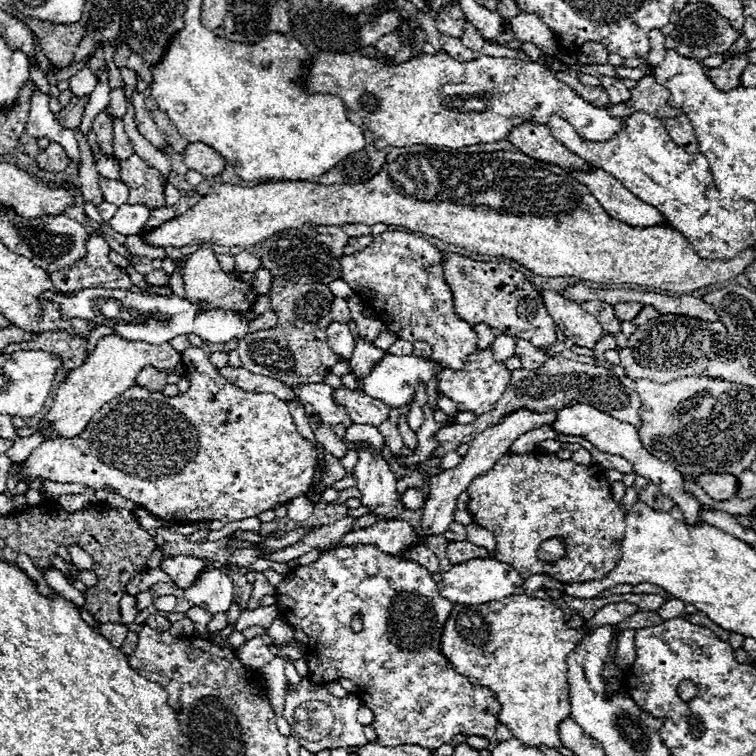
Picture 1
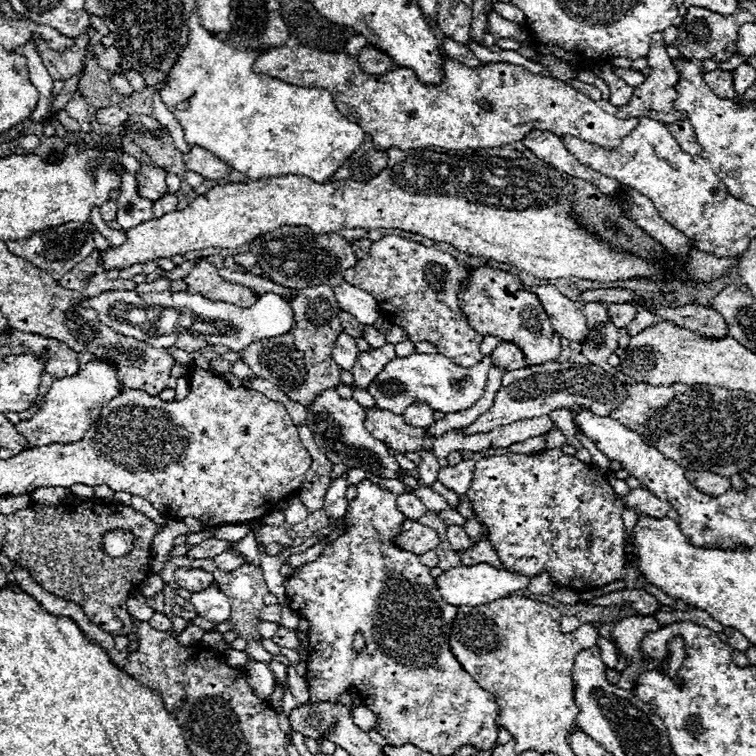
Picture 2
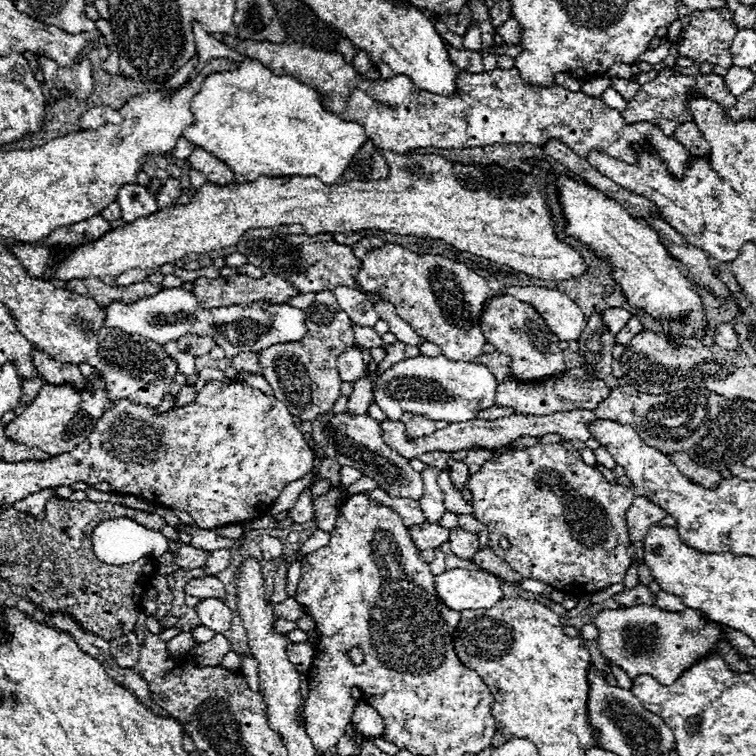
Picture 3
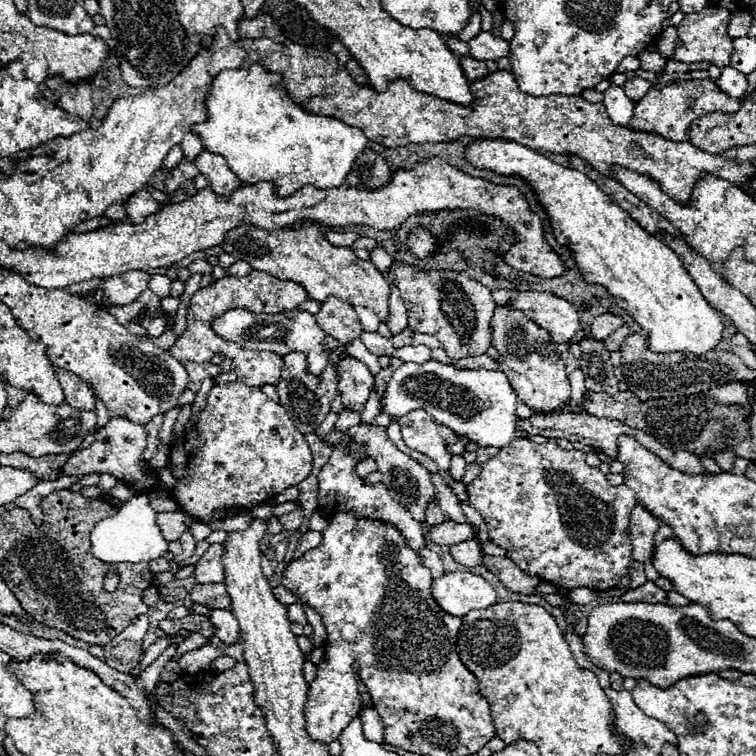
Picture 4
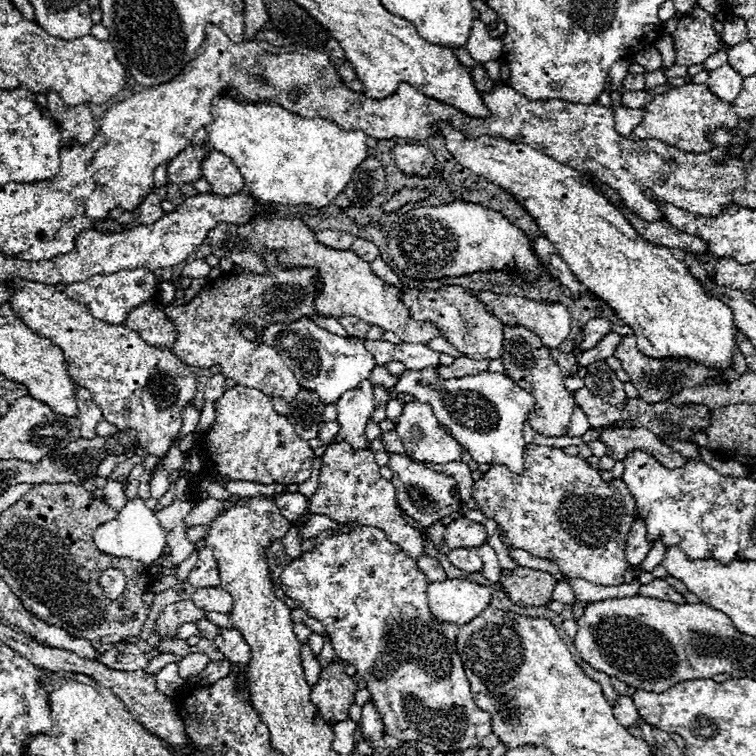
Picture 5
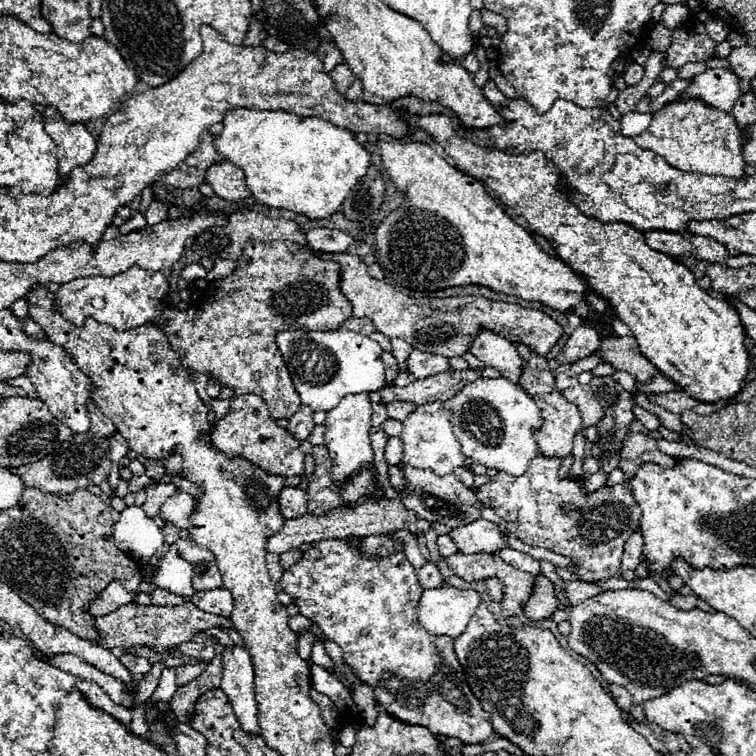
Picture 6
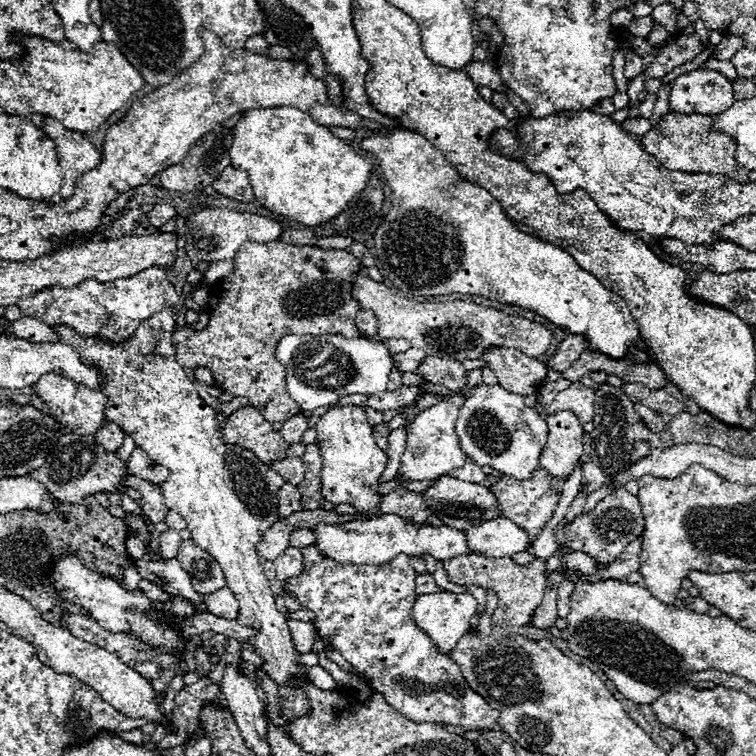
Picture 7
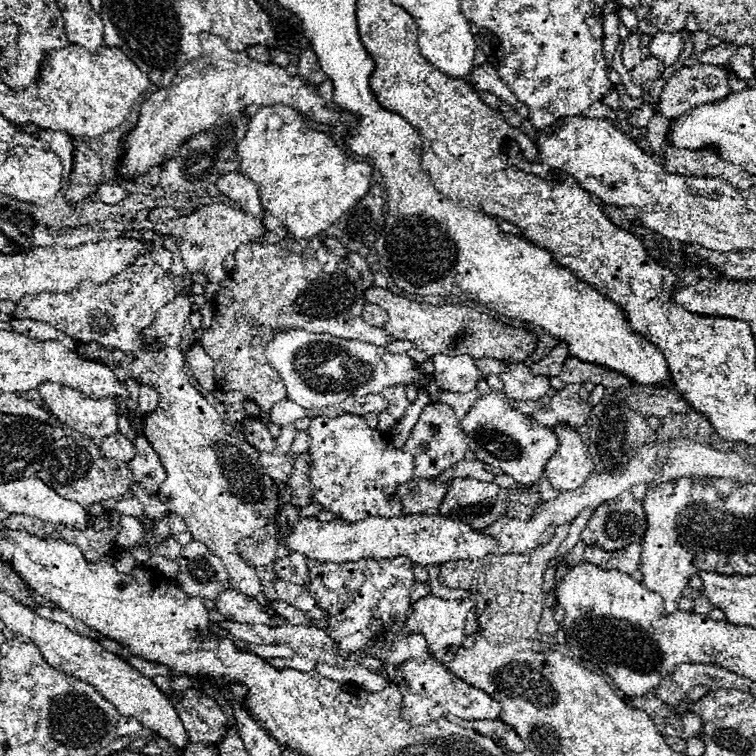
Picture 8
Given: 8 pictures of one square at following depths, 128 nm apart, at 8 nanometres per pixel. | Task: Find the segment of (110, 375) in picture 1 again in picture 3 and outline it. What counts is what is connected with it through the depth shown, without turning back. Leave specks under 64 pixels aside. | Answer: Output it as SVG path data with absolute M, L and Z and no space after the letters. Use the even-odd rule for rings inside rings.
M94 376L92 380L96 388L94 394L90 394L88 390L78 394L70 386L44 384L40 392L36 394L36 398L26 406L26 410L20 416L16 416L8 426L4 426L6 438L32 448L36 446L42 452L52 456L58 456L62 452L68 452L70 448L76 448L80 442L84 442L90 436L104 408L112 404L104 394L104 382L98 376Z

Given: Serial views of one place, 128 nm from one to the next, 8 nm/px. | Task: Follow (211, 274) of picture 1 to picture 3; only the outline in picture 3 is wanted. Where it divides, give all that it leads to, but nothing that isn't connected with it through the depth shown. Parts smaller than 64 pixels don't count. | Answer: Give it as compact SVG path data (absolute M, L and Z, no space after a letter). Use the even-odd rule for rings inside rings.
M244 274L226 276L226 278L198 278L194 282L192 294L202 306L232 306L232 304L250 304L250 302L274 302L288 304L298 290L280 276L262 276L250 278Z

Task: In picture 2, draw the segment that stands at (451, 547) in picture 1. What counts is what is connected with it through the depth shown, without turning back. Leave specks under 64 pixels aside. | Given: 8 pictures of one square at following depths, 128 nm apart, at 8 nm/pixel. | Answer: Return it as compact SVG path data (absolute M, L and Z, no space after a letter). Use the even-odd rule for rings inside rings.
M484 528L484 536L480 538L480 542L476 542L472 548L468 548L466 552L460 552L460 562L462 564L490 564L494 568L504 568L502 562L496 556L496 550L492 548L490 540L488 540L488 530Z

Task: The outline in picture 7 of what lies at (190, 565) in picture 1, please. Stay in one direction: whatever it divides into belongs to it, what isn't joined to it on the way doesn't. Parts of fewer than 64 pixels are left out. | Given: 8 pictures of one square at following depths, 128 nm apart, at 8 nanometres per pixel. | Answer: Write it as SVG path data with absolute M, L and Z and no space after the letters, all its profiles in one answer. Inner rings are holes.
M222 588L214 594L206 594L204 604L206 604L208 612L212 612L214 616L230 618L230 620L238 618L238 600L228 588Z

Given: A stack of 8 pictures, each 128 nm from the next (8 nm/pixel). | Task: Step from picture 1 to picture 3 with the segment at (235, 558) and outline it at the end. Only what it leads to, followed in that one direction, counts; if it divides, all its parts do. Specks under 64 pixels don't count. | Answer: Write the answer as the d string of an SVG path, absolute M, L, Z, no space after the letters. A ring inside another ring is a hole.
M220 548L220 550L212 550L206 564L204 564L204 570L208 576L216 576L218 572L226 570L226 566L230 564L230 550L226 548Z

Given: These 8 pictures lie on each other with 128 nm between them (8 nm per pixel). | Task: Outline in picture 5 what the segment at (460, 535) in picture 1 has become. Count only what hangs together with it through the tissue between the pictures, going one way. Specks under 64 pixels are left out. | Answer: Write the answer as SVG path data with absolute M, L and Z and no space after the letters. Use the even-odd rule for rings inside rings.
M458 548L448 554L448 560L452 566L464 570L464 572L482 572L482 560L478 556L476 548Z

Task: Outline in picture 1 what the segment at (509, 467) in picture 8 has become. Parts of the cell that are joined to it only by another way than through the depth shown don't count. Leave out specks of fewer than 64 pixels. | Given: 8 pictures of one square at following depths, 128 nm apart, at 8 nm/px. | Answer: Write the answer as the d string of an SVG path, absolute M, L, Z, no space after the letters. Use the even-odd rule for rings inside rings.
M500 334L500 336L494 340L492 352L494 352L494 360L496 360L496 362L504 362L504 360L510 358L512 352L514 352L514 338ZM386 354L372 370L372 374L368 378L364 378L364 392L370 394L372 398L378 398L382 402L386 402L390 408L402 408L404 404L408 404L416 392L416 386L420 382L428 384L432 378L438 378L438 374L444 370L442 364L434 362L432 358L422 358L422 356L394 356L394 354Z

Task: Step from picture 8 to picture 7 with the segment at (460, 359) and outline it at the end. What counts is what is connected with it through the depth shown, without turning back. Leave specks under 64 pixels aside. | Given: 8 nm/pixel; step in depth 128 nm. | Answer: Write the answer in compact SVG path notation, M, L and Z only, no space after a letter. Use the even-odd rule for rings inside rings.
M428 356L420 364L418 374L424 376L432 384L450 388L452 392L460 390L460 388L466 388L466 384L468 384L468 370L458 360L446 360L446 358L438 358L438 356Z

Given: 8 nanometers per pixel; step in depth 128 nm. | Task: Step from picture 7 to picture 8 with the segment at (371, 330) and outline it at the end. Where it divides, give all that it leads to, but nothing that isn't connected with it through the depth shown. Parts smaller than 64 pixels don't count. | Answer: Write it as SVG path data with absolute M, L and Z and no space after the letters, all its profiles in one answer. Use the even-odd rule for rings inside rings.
M366 304L362 310L362 318L372 326L384 326L388 322L388 314L376 304Z

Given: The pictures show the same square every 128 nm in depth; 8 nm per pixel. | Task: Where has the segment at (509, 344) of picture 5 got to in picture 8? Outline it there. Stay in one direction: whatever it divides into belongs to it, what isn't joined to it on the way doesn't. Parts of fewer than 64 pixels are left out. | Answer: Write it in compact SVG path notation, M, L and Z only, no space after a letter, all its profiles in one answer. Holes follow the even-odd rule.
M558 424L552 430L558 434L560 446L546 464L544 478L560 492L574 490L594 470L588 448L572 428Z

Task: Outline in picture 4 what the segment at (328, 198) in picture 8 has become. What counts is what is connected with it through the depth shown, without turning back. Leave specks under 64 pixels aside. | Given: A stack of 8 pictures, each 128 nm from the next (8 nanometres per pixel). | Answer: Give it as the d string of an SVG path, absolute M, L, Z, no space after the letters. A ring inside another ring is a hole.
M256 64L248 70L232 70L226 74L218 74L214 78L214 86L210 90L210 96L206 98L208 106L208 122L194 126L194 132L202 136L204 146L210 152L222 154L234 174L244 184L258 184L258 182L274 182L276 194L282 198L288 198L298 188L304 188L306 184L314 184L316 188L340 188L358 158L362 150L368 146L368 138L362 130L346 126L344 122L330 118L330 116L314 116L304 112L300 106L296 106L284 86L280 84L282 76L266 72L258 68Z

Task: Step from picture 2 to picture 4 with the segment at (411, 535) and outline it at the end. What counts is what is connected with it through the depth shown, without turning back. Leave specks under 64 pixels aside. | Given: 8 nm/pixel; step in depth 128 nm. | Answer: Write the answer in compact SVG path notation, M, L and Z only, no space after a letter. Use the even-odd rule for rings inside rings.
M444 522L436 528L430 528L430 534L432 534L432 540L440 546L454 546L458 542L466 542L466 540L472 540L474 538L474 530L470 524L462 522Z

